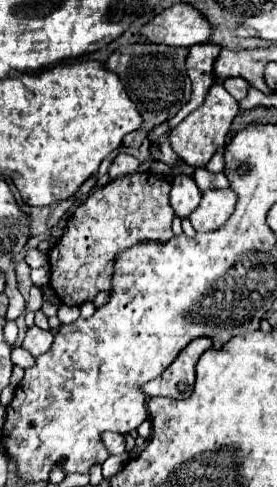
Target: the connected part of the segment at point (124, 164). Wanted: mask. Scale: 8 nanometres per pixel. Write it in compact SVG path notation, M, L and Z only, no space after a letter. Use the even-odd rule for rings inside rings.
M118 153L118 157L108 167L108 175L110 175L110 179L118 179L122 175L134 173L138 169L138 165L140 165L140 161L136 157L132 157L128 153Z

